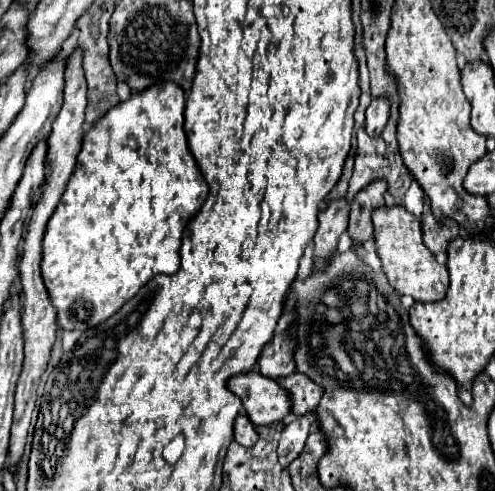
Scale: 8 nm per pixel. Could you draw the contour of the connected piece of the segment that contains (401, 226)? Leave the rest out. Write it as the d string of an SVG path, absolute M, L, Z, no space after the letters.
M382 207L372 213L374 241L382 261L382 269L390 285L400 295L410 295L414 301L434 303L442 301L448 291L448 269L436 261L422 241L422 223L404 207Z

